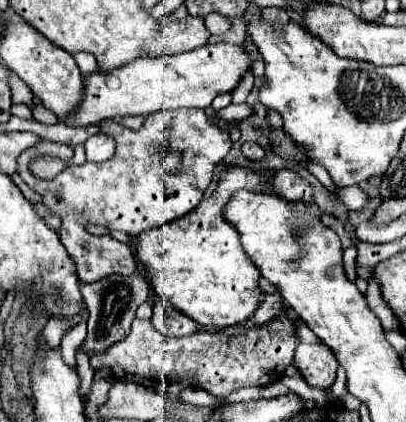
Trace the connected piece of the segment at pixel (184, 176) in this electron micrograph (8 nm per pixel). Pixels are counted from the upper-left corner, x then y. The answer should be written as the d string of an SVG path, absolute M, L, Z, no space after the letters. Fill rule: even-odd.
M204 109L156 111L146 117L146 123L140 131L130 131L114 121L104 121L102 131L112 133L116 139L114 157L104 163L86 161L82 165L68 165L52 181L36 179L30 173L30 161L38 155L71 159L74 155L73 147L42 139L18 157L20 177L30 189L42 195L44 207L60 217L62 225L58 235L62 245L74 259L82 283L96 283L110 275L134 275L136 271L134 255L126 243L114 241L110 233L102 237L90 235L84 229L86 223L104 225L110 231L120 229L128 235L140 235L146 229L154 229L178 217L184 217L202 201L204 191L212 181L216 163L220 163L232 149L228 131L212 125ZM164 143L168 145L166 149L162 149ZM168 151L178 151L182 155L176 173L170 173L166 169L164 155Z

